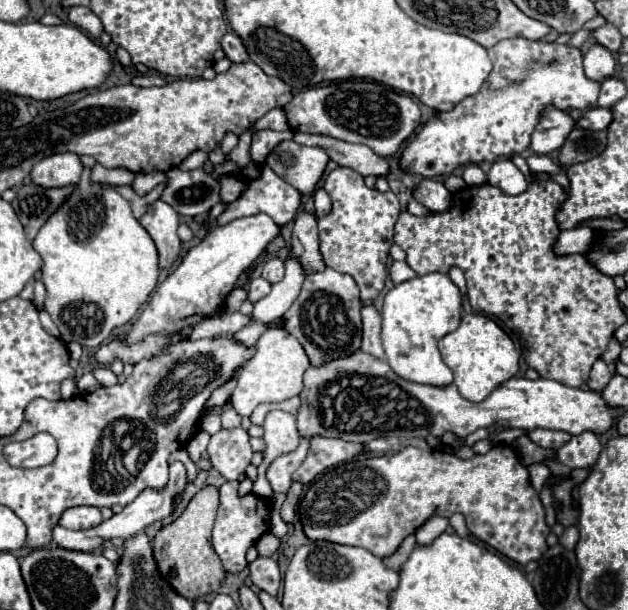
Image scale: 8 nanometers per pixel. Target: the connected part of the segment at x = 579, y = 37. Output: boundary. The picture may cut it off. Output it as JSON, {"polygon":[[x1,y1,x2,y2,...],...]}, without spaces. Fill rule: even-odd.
{"polygon":[[601,16,589,20,579,32,575,32,575,34,571,36,571,40,567,42,567,46,575,46,575,48,579,48,579,46,589,38,589,32,591,32,593,28,597,28,597,26,603,26,603,24,605,24,605,18,601,18]]}

